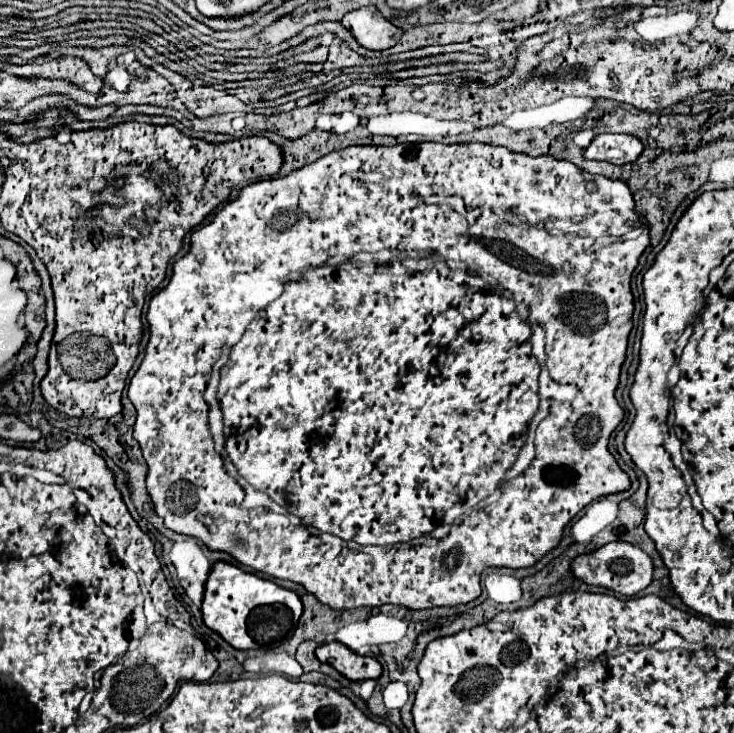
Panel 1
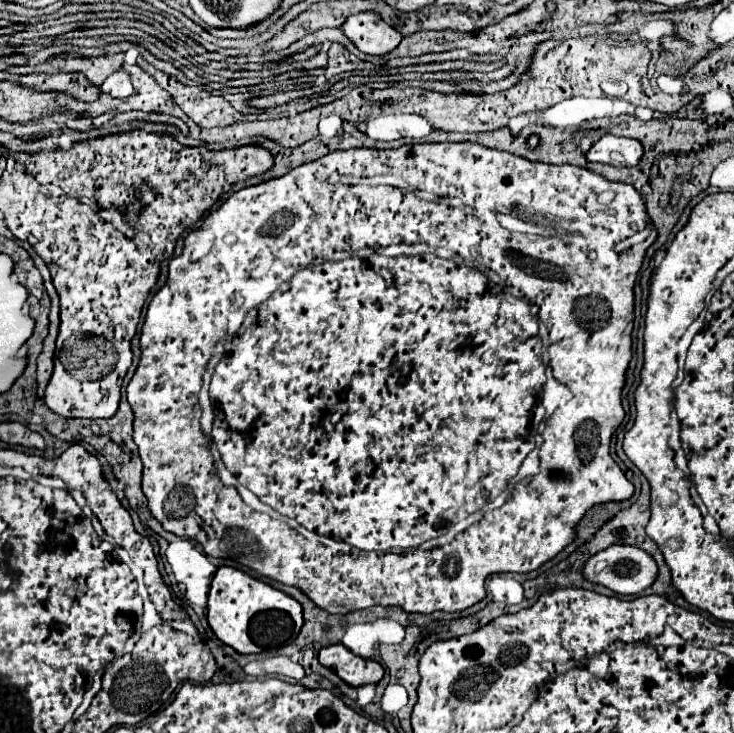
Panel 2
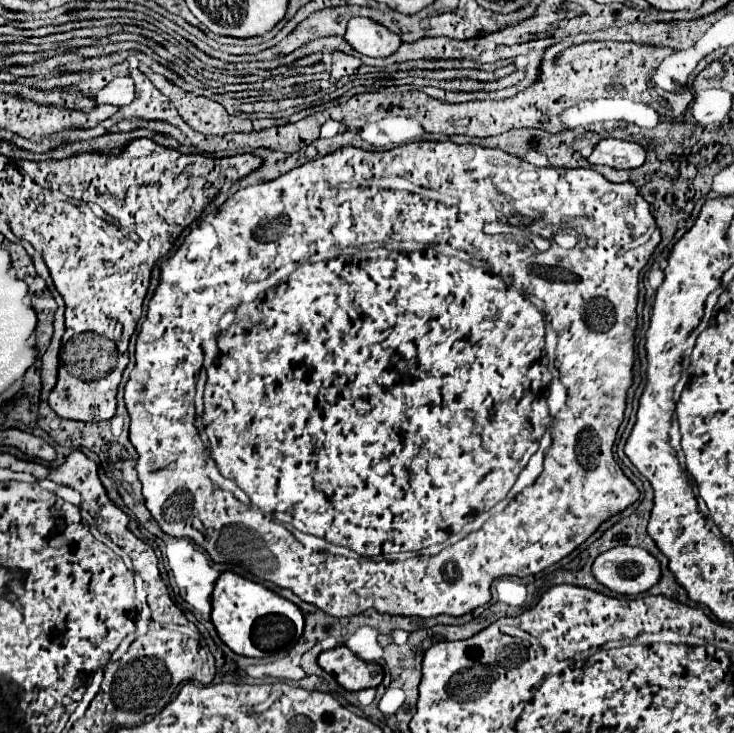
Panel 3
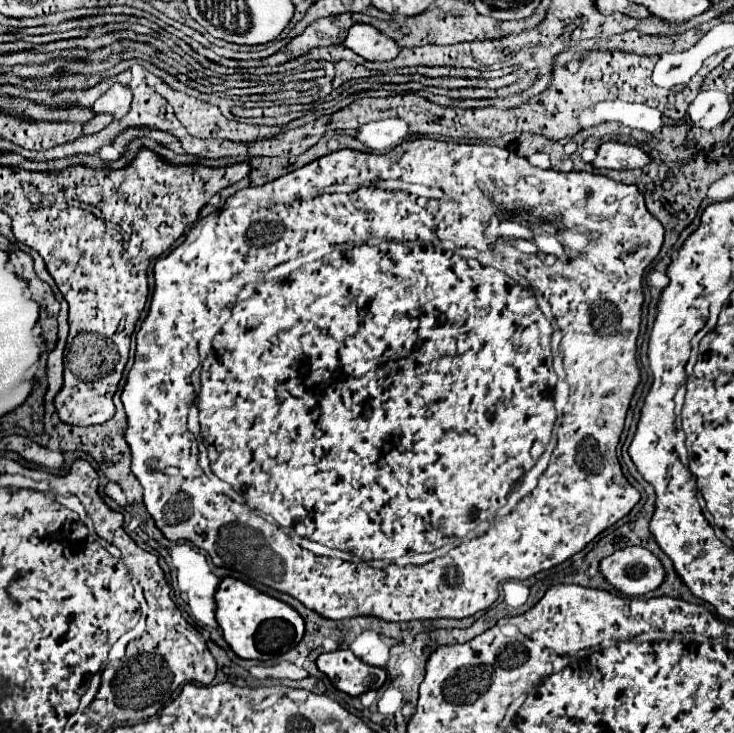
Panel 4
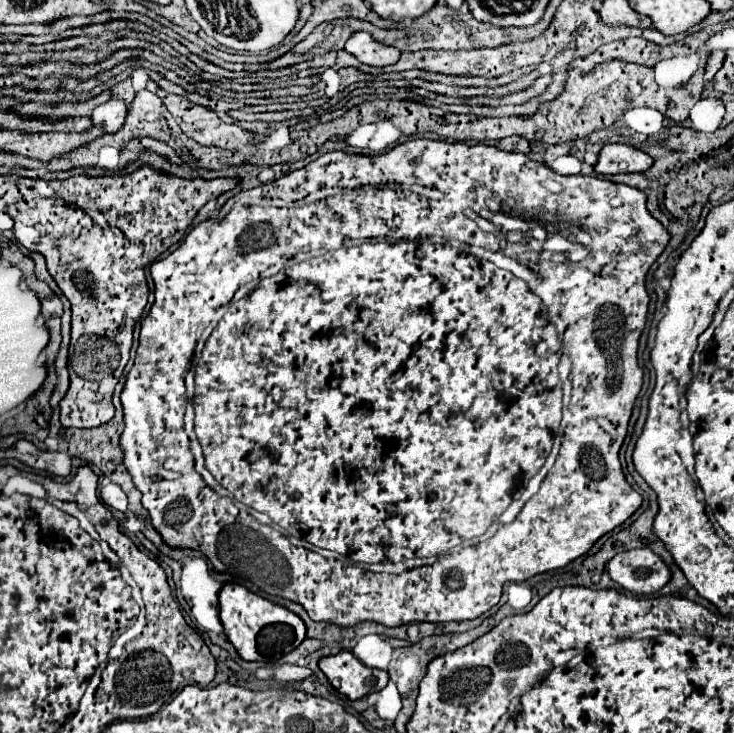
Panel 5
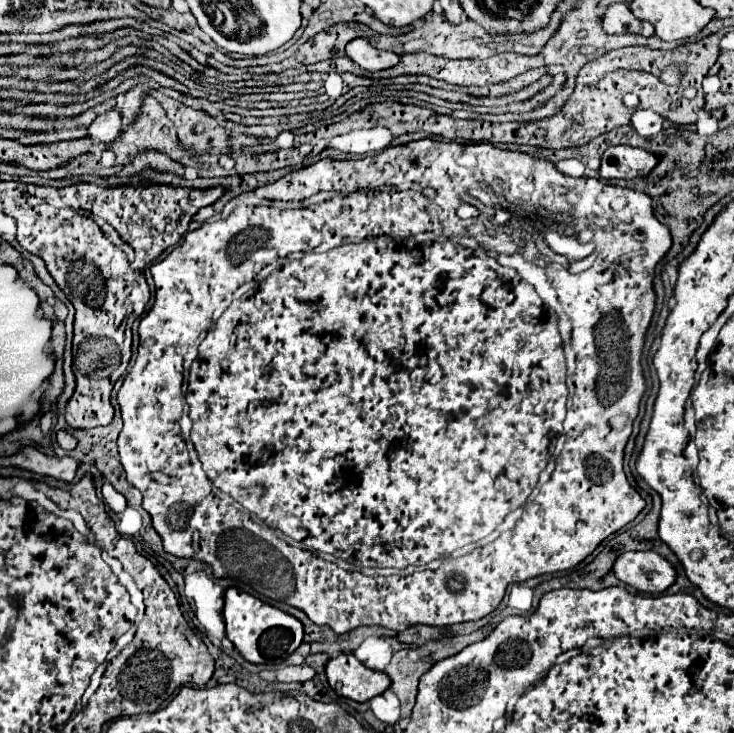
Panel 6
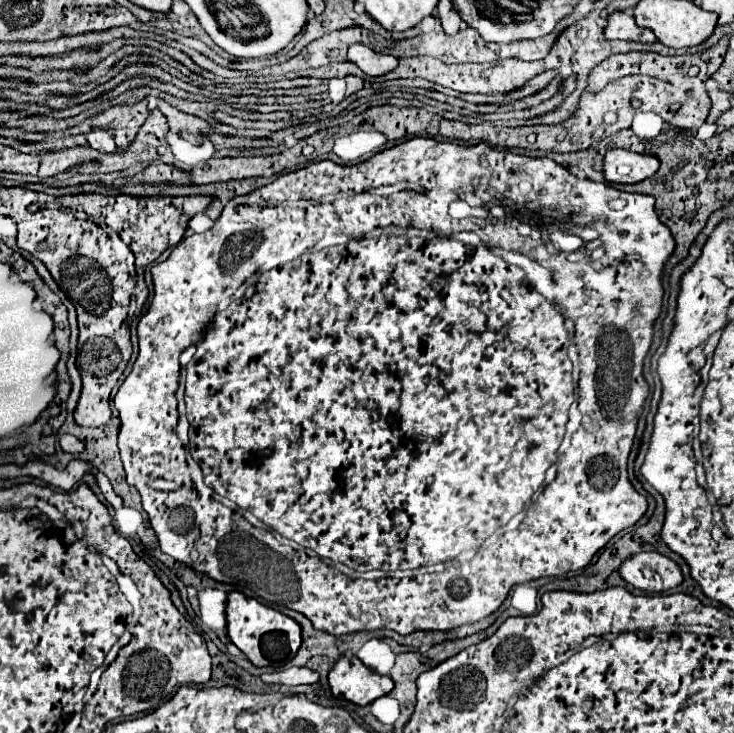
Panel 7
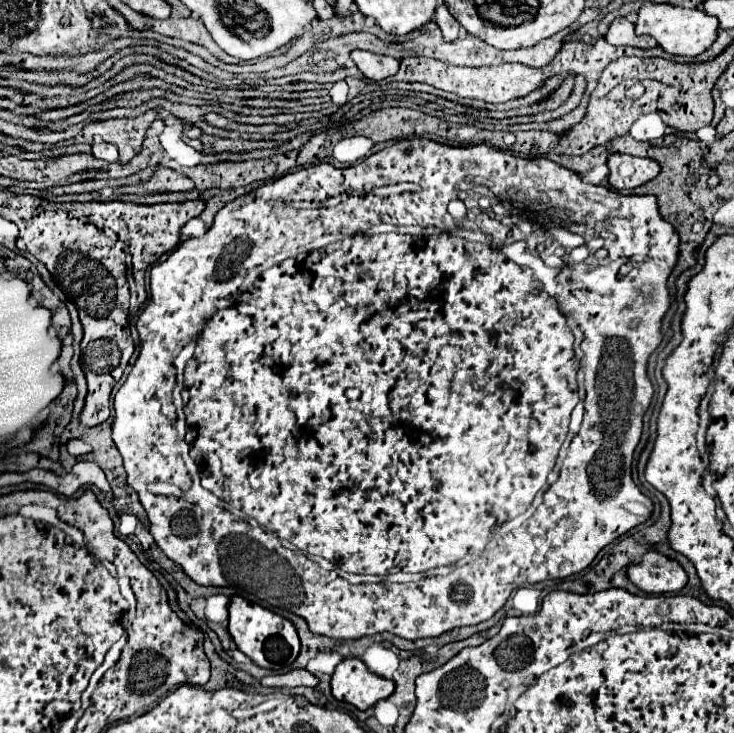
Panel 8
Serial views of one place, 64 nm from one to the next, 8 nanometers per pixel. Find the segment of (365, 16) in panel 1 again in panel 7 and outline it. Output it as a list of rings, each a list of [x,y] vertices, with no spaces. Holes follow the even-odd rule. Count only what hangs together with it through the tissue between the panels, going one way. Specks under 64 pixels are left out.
[[[356,44],[348,50],[348,60],[354,62],[364,74],[376,78],[376,76],[384,76],[388,72],[392,72],[392,68],[398,66],[398,60],[394,56],[384,56],[384,54],[376,54],[372,52],[368,46],[364,44]]]

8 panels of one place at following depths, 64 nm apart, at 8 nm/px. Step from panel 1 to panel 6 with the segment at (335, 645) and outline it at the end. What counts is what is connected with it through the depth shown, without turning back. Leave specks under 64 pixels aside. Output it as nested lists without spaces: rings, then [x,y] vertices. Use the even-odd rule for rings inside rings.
[[[338,654],[326,664],[326,676],[338,696],[368,702],[390,688],[390,678],[384,672],[372,672],[356,660],[354,654]]]

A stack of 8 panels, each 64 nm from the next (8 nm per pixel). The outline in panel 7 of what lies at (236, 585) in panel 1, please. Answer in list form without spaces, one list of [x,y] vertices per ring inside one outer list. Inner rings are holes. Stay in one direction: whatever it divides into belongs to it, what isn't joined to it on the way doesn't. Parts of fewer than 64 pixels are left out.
[[[240,592],[228,594],[226,620],[228,620],[228,638],[232,640],[232,644],[236,644],[246,654],[246,658],[254,666],[282,668],[296,656],[296,652],[302,644],[300,626],[292,618],[260,604],[254,598],[246,598]]]

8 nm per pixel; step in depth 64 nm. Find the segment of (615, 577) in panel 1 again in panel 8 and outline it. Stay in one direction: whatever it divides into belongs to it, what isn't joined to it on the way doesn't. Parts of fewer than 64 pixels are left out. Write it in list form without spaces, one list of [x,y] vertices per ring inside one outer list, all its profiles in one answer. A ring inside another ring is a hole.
[[[646,552],[640,564],[628,566],[628,578],[648,594],[672,594],[688,582],[684,568],[660,552]]]

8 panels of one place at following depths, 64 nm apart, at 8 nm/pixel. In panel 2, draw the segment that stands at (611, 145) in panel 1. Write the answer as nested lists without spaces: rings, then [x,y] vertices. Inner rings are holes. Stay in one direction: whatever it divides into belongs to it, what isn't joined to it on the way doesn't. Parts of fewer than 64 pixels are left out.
[[[612,134],[602,136],[586,154],[588,162],[610,164],[616,168],[632,168],[642,158],[642,144],[632,138],[618,138]]]

